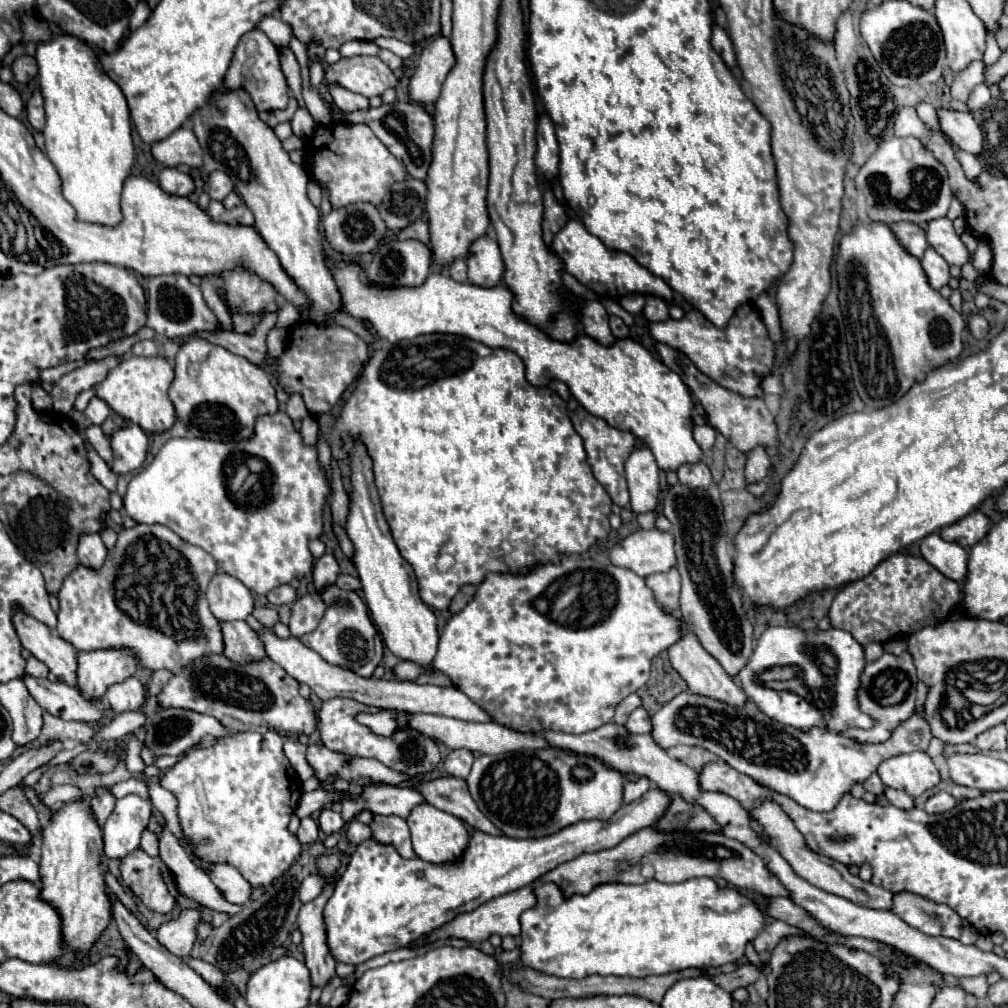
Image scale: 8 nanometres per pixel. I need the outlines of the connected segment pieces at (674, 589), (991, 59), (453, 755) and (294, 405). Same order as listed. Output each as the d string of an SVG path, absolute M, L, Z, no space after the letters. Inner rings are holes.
M676 569L646 577L646 585L654 591L654 597L660 605L672 611L680 609L680 573Z
M989 32L986 33L986 43L988 45L986 45L986 53L984 53L984 65L990 67L1000 59L1000 47L996 45L996 39Z
M468 749L452 750L444 761L444 766L449 775L466 779L469 775L474 755Z
M292 393L292 397L290 397L290 401L286 403L286 413L296 421L296 419L304 419L306 415L308 415L308 409L306 409L306 405L304 405L304 399L300 397L300 393Z

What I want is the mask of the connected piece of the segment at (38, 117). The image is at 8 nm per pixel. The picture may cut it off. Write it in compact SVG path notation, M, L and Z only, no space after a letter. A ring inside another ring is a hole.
M36 91L30 101L26 103L26 113L28 113L28 121L36 131L42 131L46 123L46 116L44 110L44 99L40 95L40 91Z

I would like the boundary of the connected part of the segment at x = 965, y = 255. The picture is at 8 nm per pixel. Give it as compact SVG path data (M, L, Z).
M948 217L930 221L926 227L926 237L930 247L934 247L948 261L948 265L962 267L964 263L972 261L970 251L962 243L960 235L954 229L954 223Z

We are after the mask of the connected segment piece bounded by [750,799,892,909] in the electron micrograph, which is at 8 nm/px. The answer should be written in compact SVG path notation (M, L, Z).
M764 799L762 805L754 807L750 813L752 813L752 817L760 823L764 835L766 835L766 837L770 839L770 843L778 849L778 853L780 853L780 855L792 865L792 869L794 869L802 879L806 879L808 883L812 883L812 885L816 885L816 887L820 887L820 889L824 889L824 891L828 891L828 893L846 897L846 899L850 899L850 901L854 901L854 903L858 903L858 905L870 907L870 909L890 909L890 907L892 907L892 893L890 893L890 891L886 891L886 889L882 889L882 887L876 887L876 885L872 885L871 882L862 881L860 877L852 875L846 865L842 865L842 863L838 863L838 861L832 861L830 857L824 857L824 855L820 855L820 853L808 849L808 845L806 845L802 833L794 827L792 819L790 819L790 817L780 809L780 805L776 805L774 801Z

